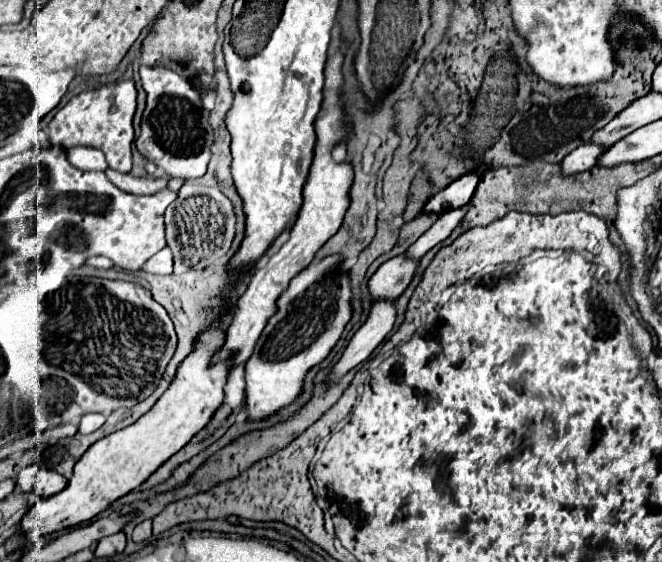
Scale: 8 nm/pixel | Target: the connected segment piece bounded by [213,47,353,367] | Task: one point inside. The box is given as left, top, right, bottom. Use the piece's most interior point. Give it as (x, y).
(325, 201)

